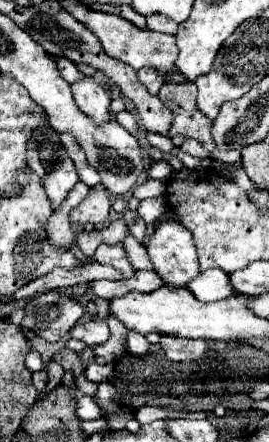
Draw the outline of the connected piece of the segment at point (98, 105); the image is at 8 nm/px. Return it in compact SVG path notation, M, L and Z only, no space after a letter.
M81 72L81 78L75 84L71 84L71 92L73 92L73 98L75 98L77 106L81 108L81 112L91 116L95 120L95 124L101 124L105 120L113 120L113 116L109 114L111 98L95 82L93 76L87 76Z

